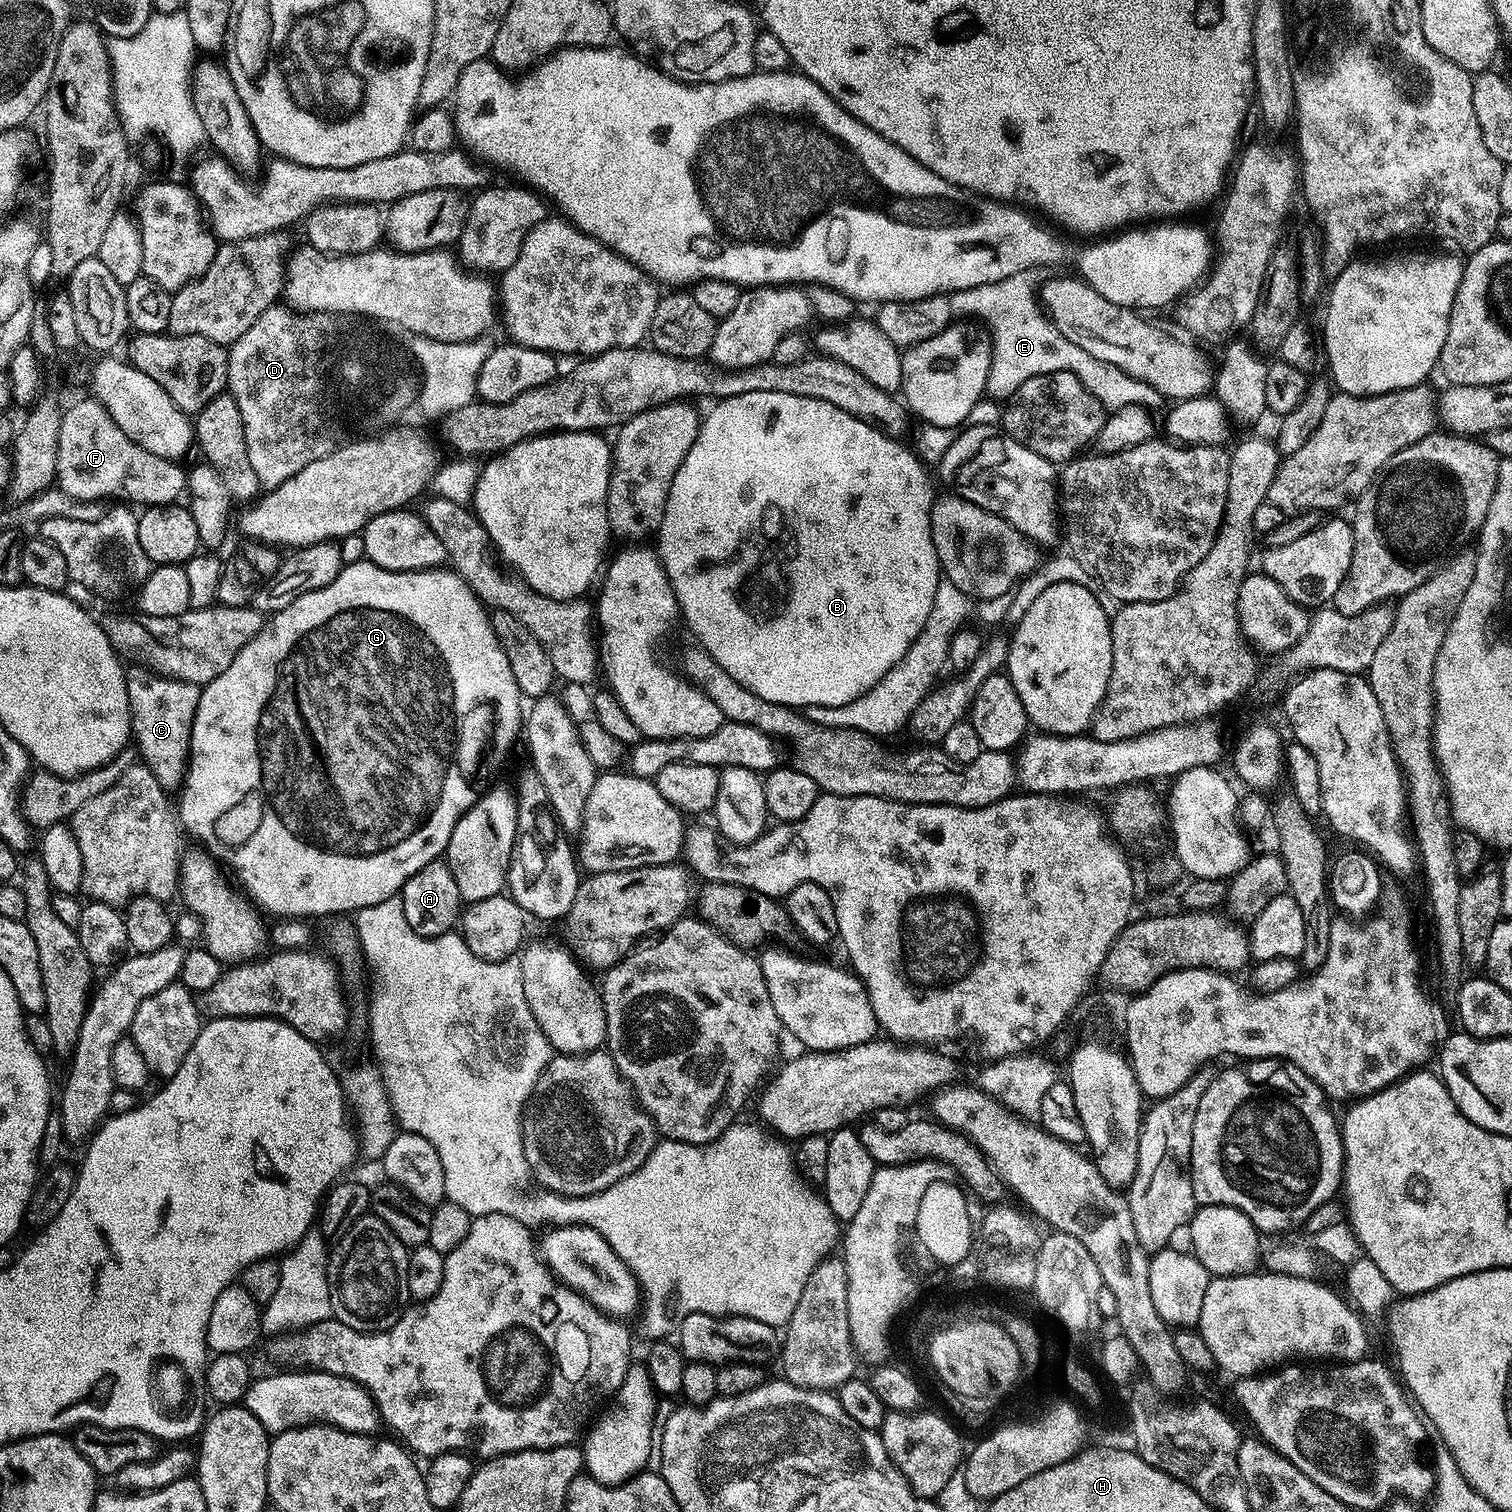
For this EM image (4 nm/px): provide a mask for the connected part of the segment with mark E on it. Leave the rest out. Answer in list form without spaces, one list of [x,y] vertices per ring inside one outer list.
[[[1019,272],[1010,278],[1002,278],[1002,282],[990,282],[986,286],[974,286],[970,290],[958,290],[957,292],[951,293],[952,310],[957,317],[972,318],[968,316],[977,316],[978,319],[985,320],[985,322],[988,323],[986,328],[992,337],[992,366],[990,368],[990,374],[988,375],[987,395],[997,402],[1004,402],[1016,393],[1018,386],[1022,386],[1022,382],[1026,382],[1026,378],[1034,378],[1038,374],[1050,374],[1051,372],[1073,372],[1082,382],[1082,386],[1086,386],[1086,390],[1090,390],[1090,394],[1094,394],[1094,398],[1098,398],[1098,402],[1102,402],[1102,406],[1105,410],[1115,410],[1117,408],[1125,408],[1126,406],[1134,406],[1135,404],[1141,404],[1148,410],[1156,410],[1156,407],[1162,403],[1162,397],[1154,386],[1123,372],[1118,366],[1110,366],[1110,362],[1102,362],[1098,358],[1094,358],[1094,354],[1086,354],[1086,350],[1082,350],[1082,346],[1074,346],[1074,342],[1067,340],[1065,336],[1052,325],[1052,321],[1048,319],[1047,315],[1045,315],[1038,305],[1038,294],[1034,289],[1034,284],[1032,288],[1032,278],[1034,278],[1032,272]]]

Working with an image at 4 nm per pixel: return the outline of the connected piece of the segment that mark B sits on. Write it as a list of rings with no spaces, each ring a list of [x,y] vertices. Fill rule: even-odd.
[[[757,390],[755,394],[738,394],[734,398],[717,400],[711,406],[708,413],[703,413],[694,446],[690,446],[686,458],[682,458],[682,466],[678,466],[674,474],[674,482],[670,482],[666,514],[655,537],[657,540],[654,540],[680,604],[683,623],[688,623],[689,630],[700,639],[699,647],[708,652],[734,682],[746,686],[746,690],[758,694],[758,698],[766,698],[766,702],[793,710],[810,706],[838,707],[854,702],[874,687],[904,657],[906,650],[910,650],[914,638],[918,638],[926,626],[926,618],[930,618],[934,594],[938,594],[938,586],[942,583],[930,526],[934,499],[928,495],[928,487],[922,486],[922,470],[926,464],[907,443],[901,442],[900,452],[892,452],[888,464],[884,464],[884,472],[880,472],[880,452],[876,452],[876,460],[872,460],[872,448],[880,448],[880,444],[868,444],[868,432],[877,436],[880,429],[818,398]],[[880,476],[884,476],[884,492],[888,492],[888,496],[884,496],[884,500],[888,500],[884,512],[880,512]],[[884,520],[892,520],[892,532],[888,532]]]

